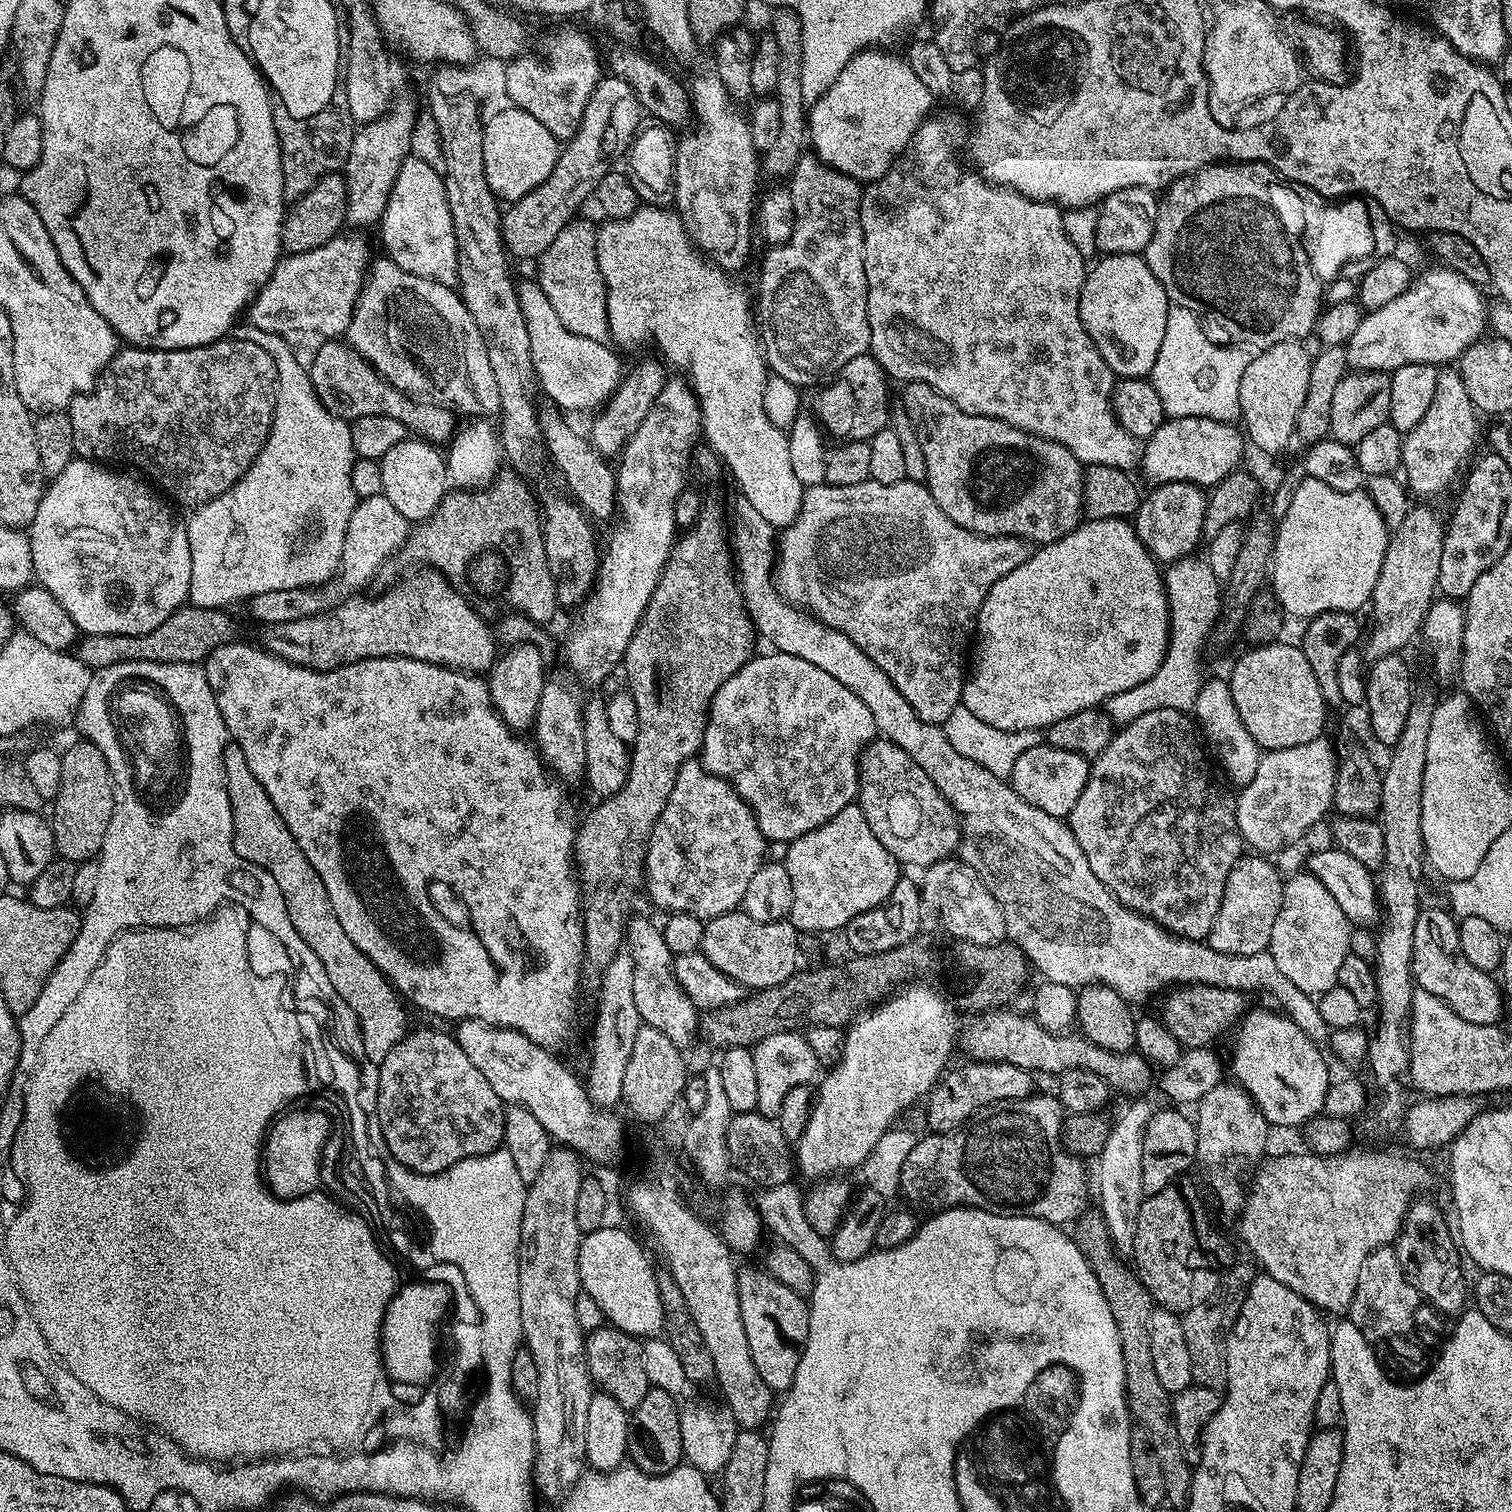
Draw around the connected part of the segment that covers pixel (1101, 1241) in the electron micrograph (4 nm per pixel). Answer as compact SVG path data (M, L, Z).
M1088 1210L1080 1217L1075 1225L1074 1239L1076 1245L1082 1250L1082 1254L1087 1258L1088 1264L1094 1270L1102 1290L1106 1294L1106 1302L1110 1306L1110 1314L1114 1314L1114 1326L1118 1326L1118 1338L1122 1342L1122 1362L1124 1363L1124 1391L1128 1393L1128 1411L1135 1423L1141 1428L1145 1428L1150 1434L1154 1450L1158 1454L1158 1467L1162 1470L1162 1478L1166 1481L1166 1500L1170 1505L1180 1508L1188 1507L1188 1491L1192 1485L1193 1465L1187 1464L1186 1453L1182 1442L1178 1438L1176 1423L1172 1417L1172 1396L1163 1388L1162 1382L1158 1379L1154 1371L1154 1362L1150 1355L1150 1314L1154 1307L1152 1296L1146 1290L1146 1286L1136 1275L1131 1267L1120 1264L1121 1257L1118 1255L1116 1245L1113 1244L1104 1217L1099 1211Z

